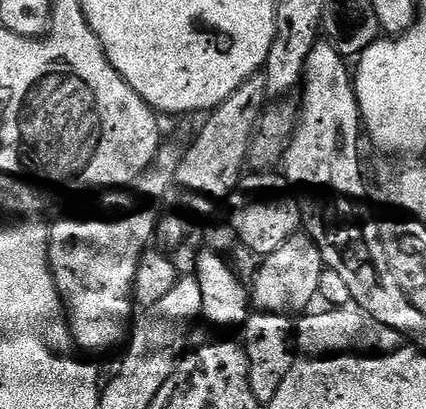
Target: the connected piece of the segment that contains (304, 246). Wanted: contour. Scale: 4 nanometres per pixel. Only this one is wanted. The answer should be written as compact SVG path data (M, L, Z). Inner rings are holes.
M297 231L278 251L263 258L260 270L256 273L256 282L250 285L250 301L259 312L300 315L309 308L308 304L318 297L318 279L322 279L325 263L318 247L311 237L303 231Z

